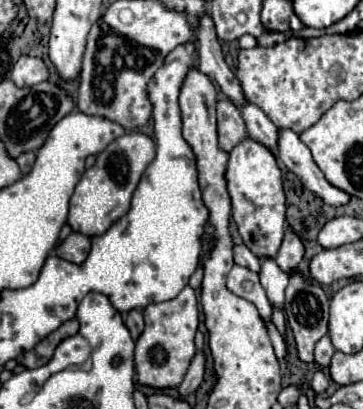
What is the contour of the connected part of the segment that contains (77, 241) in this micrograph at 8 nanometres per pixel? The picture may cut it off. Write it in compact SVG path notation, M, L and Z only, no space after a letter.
M71 233L57 249L55 253L59 257L63 257L65 261L71 261L71 263L77 263L81 265L87 255L89 255L89 247L91 247L91 239L81 235L81 233Z

